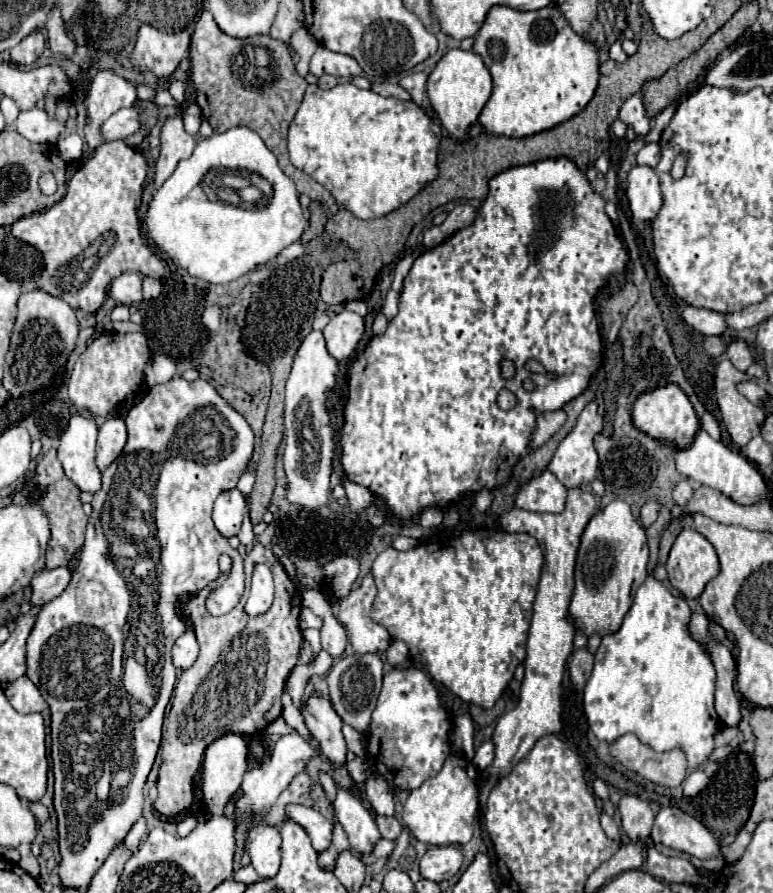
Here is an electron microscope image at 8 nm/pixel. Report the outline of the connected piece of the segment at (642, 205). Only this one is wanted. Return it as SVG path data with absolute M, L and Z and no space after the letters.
M634 166L626 180L626 196L634 218L652 220L662 206L656 172L650 166Z

